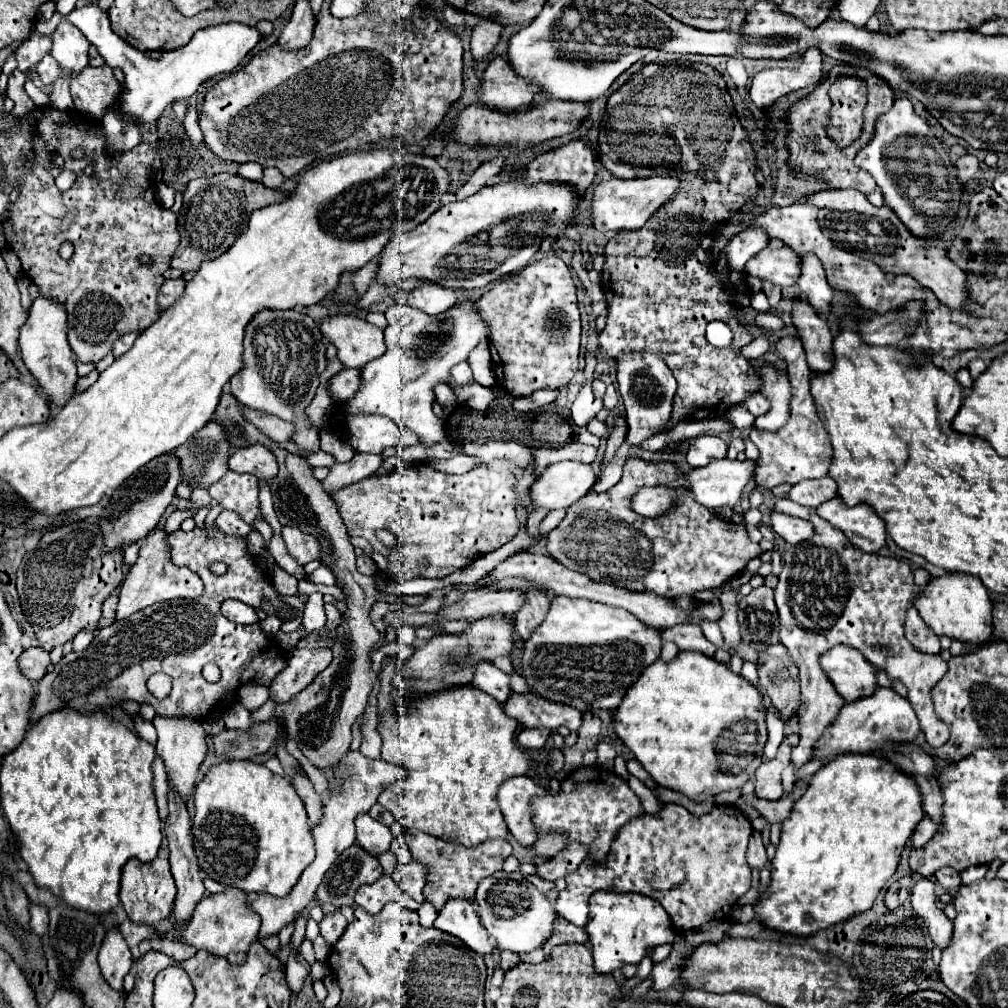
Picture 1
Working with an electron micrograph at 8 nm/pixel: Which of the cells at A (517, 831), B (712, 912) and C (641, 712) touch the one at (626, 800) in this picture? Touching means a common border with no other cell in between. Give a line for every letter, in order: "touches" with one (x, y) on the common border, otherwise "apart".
A: touches (533, 812)
B: touches (613, 839)
C: apart

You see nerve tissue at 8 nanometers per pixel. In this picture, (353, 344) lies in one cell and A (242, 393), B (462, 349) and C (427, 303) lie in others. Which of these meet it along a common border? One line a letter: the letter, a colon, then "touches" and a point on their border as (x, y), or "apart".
A: touches (321, 332)
B: touches (379, 355)
C: apart

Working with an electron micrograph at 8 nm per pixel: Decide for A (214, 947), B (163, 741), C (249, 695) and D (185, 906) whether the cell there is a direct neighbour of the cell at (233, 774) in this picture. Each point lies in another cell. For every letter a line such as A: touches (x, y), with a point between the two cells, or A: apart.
A: touches (240, 889)
B: touches (196, 782)
C: apart
D: touches (193, 847)

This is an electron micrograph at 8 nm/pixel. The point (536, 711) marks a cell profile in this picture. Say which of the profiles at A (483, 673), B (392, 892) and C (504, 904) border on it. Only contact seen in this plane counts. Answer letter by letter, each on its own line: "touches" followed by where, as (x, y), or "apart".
A: touches (507, 699)
B: apart
C: apart

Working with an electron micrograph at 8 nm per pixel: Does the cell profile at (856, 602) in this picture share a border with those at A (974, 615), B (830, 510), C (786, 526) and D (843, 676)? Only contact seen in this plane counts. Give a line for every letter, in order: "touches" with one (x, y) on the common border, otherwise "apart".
A: touches (913, 597)
B: touches (844, 534)
C: touches (797, 517)
D: touches (828, 675)

